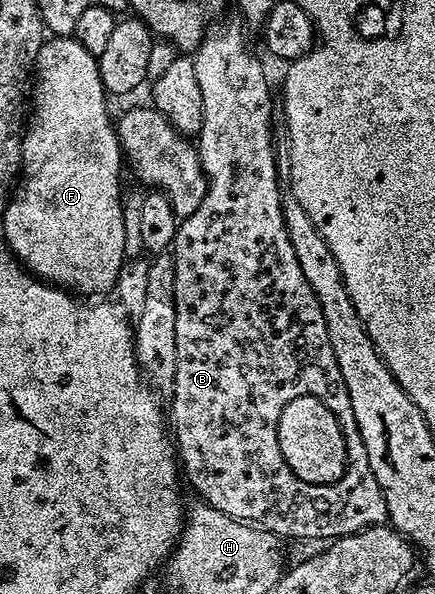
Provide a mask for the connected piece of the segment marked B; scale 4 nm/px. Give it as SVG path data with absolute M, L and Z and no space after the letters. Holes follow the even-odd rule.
M218 21L206 30L201 44L192 56L195 78L199 80L199 89L203 92L203 125L200 135L196 136L195 146L209 187L205 190L203 201L195 209L195 213L191 213L189 217L178 222L171 248L175 265L175 353L177 354L177 368L171 392L171 398L173 398L171 438L175 444L175 454L179 460L180 470L184 478L186 475L190 485L197 490L196 498L200 502L211 504L215 509L219 509L219 513L227 513L227 517L238 519L240 523L251 523L254 527L262 527L264 531L269 531L285 541L288 539L332 541L340 539L342 535L362 531L364 527L384 524L387 519L385 492L379 489L371 473L371 465L367 461L367 449L363 445L355 421L355 413L351 409L351 397L347 393L343 373L335 361L331 341L327 337L327 325L323 321L321 306L319 301L315 301L315 293L311 293L311 285L307 285L303 277L303 269L299 269L295 249L291 249L291 237L287 237L287 225L283 221L283 209L281 208L283 183L282 180L281 183L277 180L279 155L273 152L273 95L269 92L265 71L261 68L260 61L249 52L249 47L245 44L244 33L246 32L242 24L225 22ZM295 397L318 398L335 415L336 424L342 430L343 444L346 446L345 471L333 484L309 484L297 477L284 460L283 452L279 447L279 421L282 420L284 406L290 404Z

